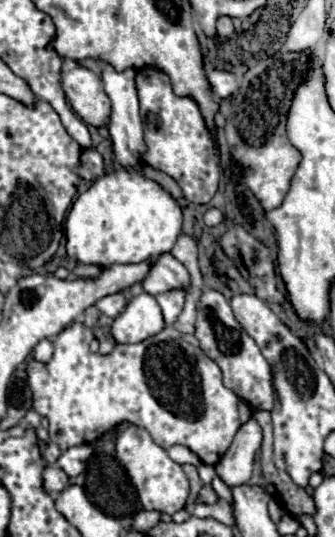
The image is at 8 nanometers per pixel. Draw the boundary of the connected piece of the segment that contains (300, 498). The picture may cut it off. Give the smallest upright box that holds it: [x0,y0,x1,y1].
[252,411,314,517]

